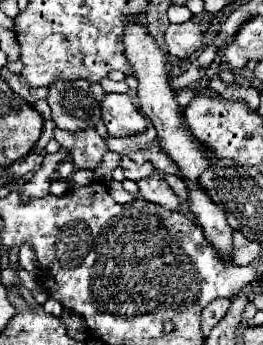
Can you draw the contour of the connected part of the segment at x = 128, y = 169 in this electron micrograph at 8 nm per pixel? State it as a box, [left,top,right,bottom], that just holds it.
[120,156,154,180]

